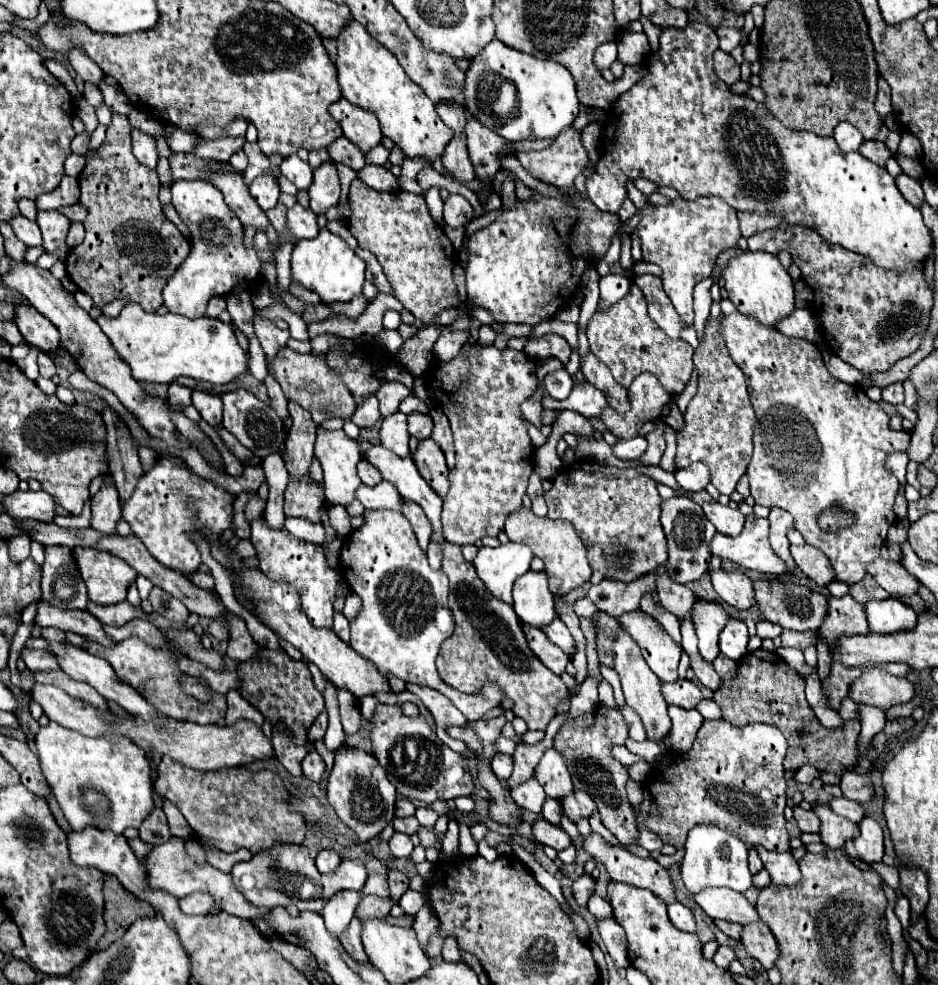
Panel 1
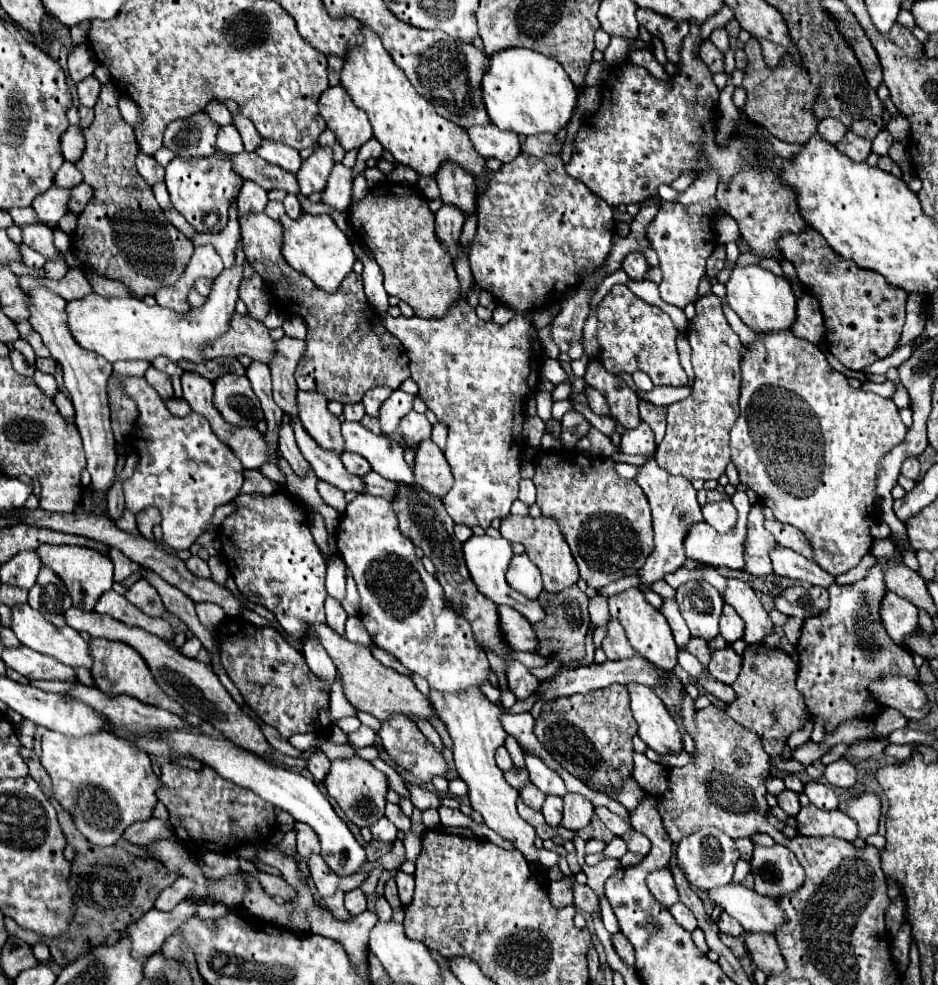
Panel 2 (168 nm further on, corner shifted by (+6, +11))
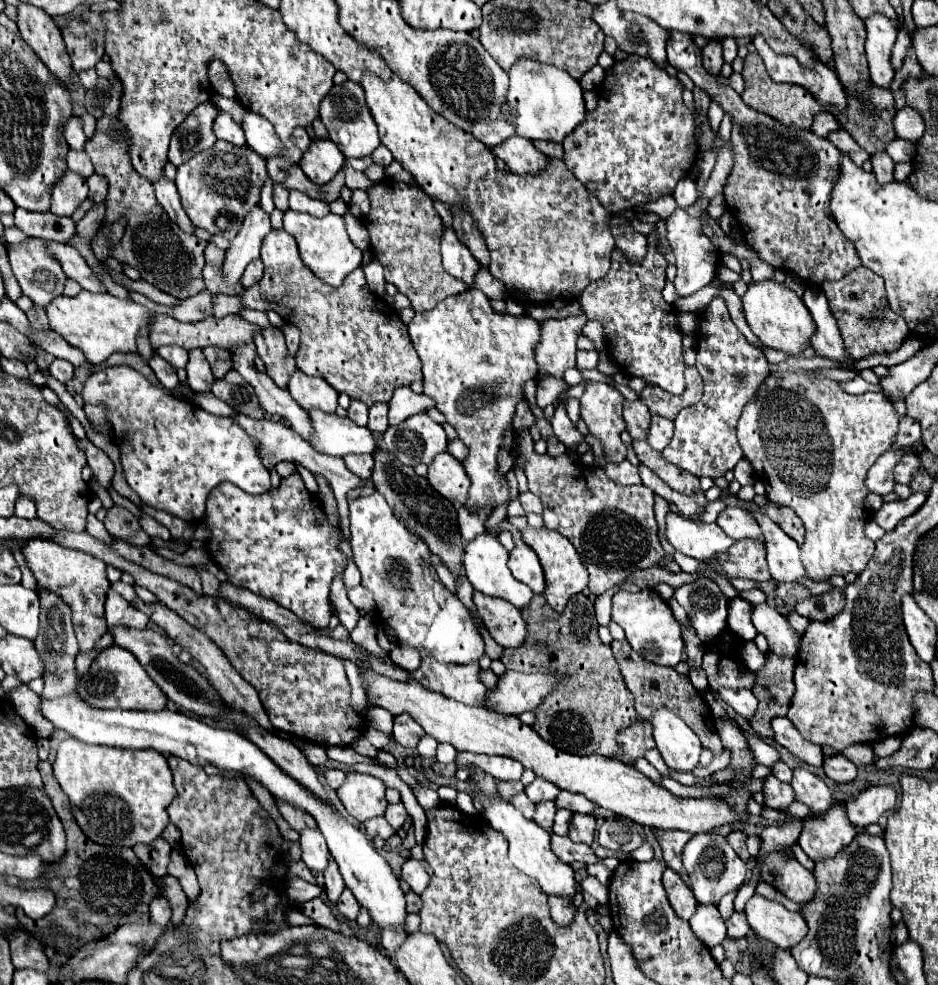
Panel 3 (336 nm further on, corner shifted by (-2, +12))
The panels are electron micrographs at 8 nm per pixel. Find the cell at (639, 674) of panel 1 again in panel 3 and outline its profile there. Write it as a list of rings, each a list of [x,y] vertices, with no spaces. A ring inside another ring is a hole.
[[[660,706],[650,720],[654,728],[656,748],[660,750],[664,762],[672,770],[688,770],[692,772],[698,764],[702,744],[698,736],[668,708]]]

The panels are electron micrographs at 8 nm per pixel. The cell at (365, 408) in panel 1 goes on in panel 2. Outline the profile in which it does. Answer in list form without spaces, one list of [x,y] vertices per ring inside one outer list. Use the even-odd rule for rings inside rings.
[[[354,403],[354,405],[344,405],[344,419],[346,421],[360,421],[364,417],[364,407],[362,403]]]

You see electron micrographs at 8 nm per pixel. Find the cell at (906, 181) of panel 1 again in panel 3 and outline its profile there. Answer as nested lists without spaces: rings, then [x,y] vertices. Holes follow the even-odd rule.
[[[878,152],[878,154],[870,156],[870,160],[872,160],[872,168],[874,168],[880,184],[894,182],[894,160],[886,152]]]

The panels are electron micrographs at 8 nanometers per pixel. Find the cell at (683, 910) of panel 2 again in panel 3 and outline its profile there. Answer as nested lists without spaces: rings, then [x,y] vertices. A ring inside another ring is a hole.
[[[698,904],[694,916],[690,918],[690,928],[708,948],[714,948],[726,938],[724,920],[714,904]]]

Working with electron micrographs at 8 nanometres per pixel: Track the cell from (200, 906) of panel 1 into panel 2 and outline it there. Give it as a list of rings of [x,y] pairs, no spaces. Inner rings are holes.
[[[178,877],[170,887],[166,887],[160,897],[156,899],[156,909],[158,911],[172,911],[180,901],[184,901],[192,889],[192,881],[184,879],[184,877]]]

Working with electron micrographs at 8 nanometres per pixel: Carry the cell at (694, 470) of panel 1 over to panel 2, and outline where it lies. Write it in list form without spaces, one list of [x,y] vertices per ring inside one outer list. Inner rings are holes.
[[[650,459],[638,467],[636,483],[642,487],[642,491],[646,493],[648,501],[650,501],[650,507],[652,507],[654,545],[656,545],[654,553],[648,557],[646,565],[640,569],[640,583],[654,583],[684,565],[684,561],[686,561],[684,549],[682,549],[684,547],[684,543],[682,543],[684,529],[688,529],[688,525],[692,525],[692,523],[700,523],[702,513],[700,513],[700,505],[696,501],[696,489],[692,487],[692,483],[684,477],[676,477],[676,475],[670,475],[668,471],[660,469],[654,459]]]

